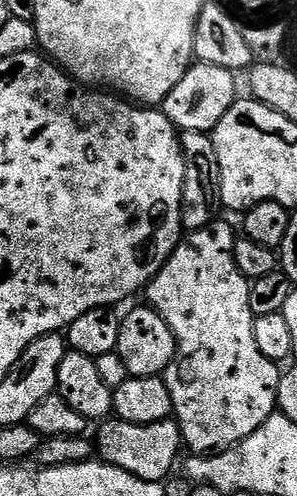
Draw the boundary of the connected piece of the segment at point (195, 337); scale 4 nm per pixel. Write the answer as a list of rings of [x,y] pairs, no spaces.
[[[222,220],[211,222],[205,228],[190,231],[180,241],[179,245],[169,256],[169,260],[157,272],[157,276],[152,282],[147,283],[145,287],[146,301],[152,310],[163,317],[165,324],[169,324],[169,328],[175,337],[176,356],[171,363],[168,364],[165,371],[165,381],[169,388],[169,396],[173,400],[173,418],[178,423],[182,434],[182,445],[190,453],[195,456],[206,456],[209,454],[217,454],[235,446],[241,440],[245,440],[253,432],[257,432],[257,428],[261,428],[261,424],[265,424],[265,420],[269,420],[269,416],[276,413],[277,403],[279,401],[279,379],[281,370],[276,363],[270,362],[265,356],[261,356],[261,348],[257,348],[257,340],[253,340],[253,324],[255,323],[255,315],[251,313],[249,308],[249,288],[251,282],[245,276],[241,276],[241,272],[235,267],[235,262],[231,259],[231,253],[235,247],[236,231],[231,231],[231,226]]]

